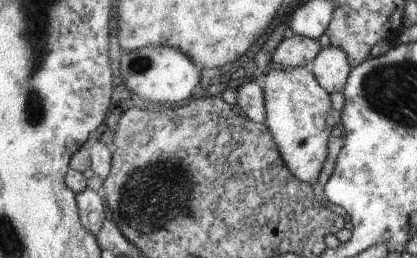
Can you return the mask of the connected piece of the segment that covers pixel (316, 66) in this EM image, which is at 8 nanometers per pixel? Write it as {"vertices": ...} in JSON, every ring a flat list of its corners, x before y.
{"vertices":[[334,46,324,48,306,67,329,93,341,92,344,89,353,68,348,63,346,53]]}

